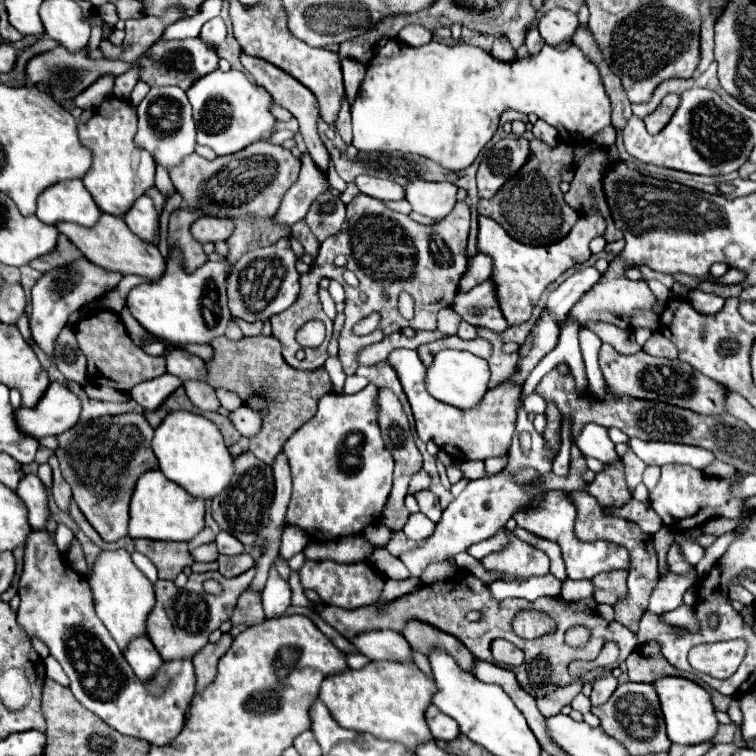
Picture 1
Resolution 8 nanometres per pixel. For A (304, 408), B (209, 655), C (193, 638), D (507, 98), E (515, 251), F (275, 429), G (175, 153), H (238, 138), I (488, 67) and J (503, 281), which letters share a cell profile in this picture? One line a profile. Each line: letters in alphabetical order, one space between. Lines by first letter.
A F
B
C
D I
E J
G
H

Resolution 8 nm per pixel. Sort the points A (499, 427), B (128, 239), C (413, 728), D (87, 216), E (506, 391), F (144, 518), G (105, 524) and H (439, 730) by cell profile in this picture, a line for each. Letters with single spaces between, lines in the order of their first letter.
A E
B
C
D
F
G
H

